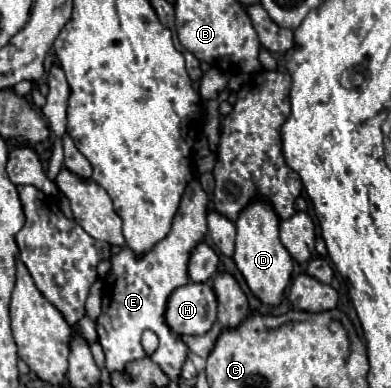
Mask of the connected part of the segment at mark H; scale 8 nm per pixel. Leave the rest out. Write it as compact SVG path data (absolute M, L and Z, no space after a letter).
M209 283L177 287L165 307L165 323L177 335L203 335L217 319L217 301Z

